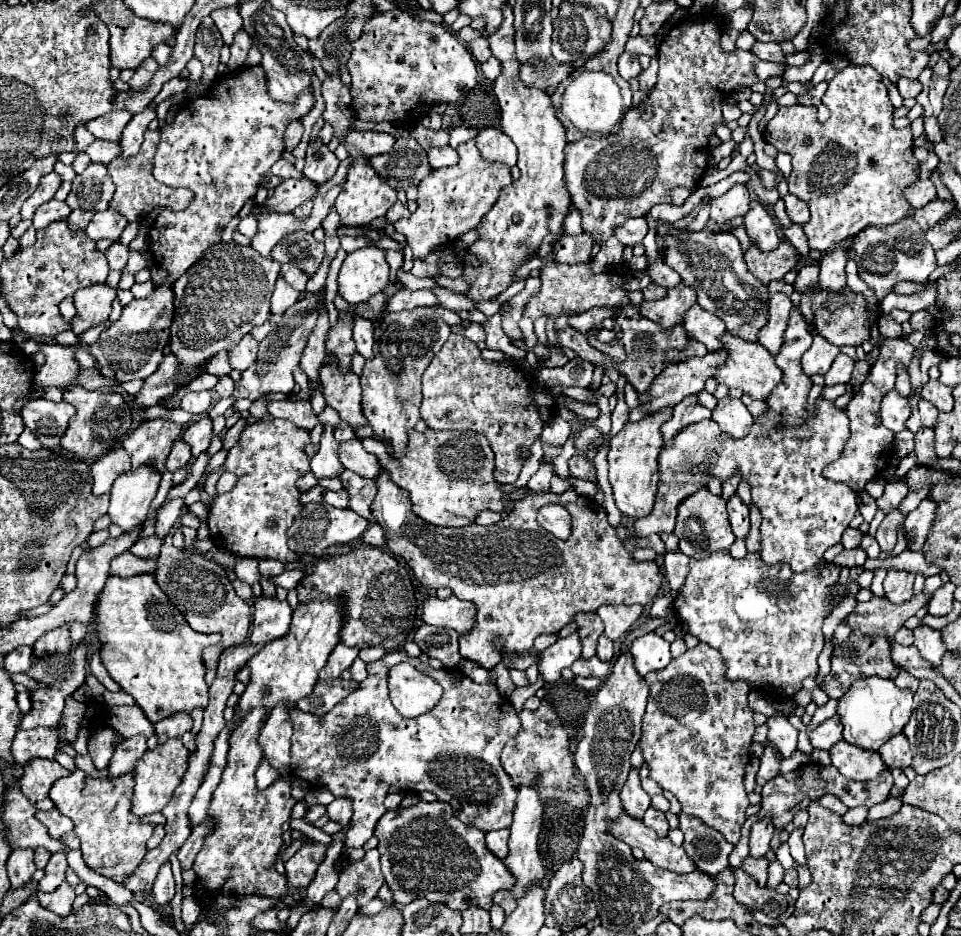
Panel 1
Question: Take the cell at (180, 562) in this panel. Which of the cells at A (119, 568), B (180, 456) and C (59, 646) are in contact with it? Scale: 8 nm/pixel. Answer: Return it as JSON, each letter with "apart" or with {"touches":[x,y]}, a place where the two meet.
{"A":{"touches":[157,565]},"B":"apart","C":"apart"}

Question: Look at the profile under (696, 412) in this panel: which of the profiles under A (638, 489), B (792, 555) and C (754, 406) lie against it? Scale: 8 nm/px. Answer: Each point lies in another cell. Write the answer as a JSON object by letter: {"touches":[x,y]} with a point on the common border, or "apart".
{"A":{"touches":[662,424]},"B":{"touches":[687,427]},"C":"apart"}

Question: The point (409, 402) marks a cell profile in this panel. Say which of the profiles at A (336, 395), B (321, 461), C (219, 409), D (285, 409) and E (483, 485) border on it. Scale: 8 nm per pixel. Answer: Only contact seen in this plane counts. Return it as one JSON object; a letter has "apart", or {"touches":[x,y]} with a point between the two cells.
{"A":{"touches":[361,401]},"B":"apart","C":"apart","D":"apart","E":{"touches":[406,444]}}

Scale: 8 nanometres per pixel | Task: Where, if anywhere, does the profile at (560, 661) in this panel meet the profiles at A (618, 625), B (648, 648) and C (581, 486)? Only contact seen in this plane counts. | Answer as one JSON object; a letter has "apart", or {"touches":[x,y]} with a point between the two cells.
{"A":"apart","B":"apart","C":"apart"}

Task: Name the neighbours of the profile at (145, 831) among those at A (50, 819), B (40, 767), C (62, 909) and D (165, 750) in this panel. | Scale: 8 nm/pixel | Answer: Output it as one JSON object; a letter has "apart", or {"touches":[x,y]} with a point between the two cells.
{"A":{"touches":[65,816]},"B":{"touches":[51,787]},"C":"apart","D":{"touches":[132,796]}}

